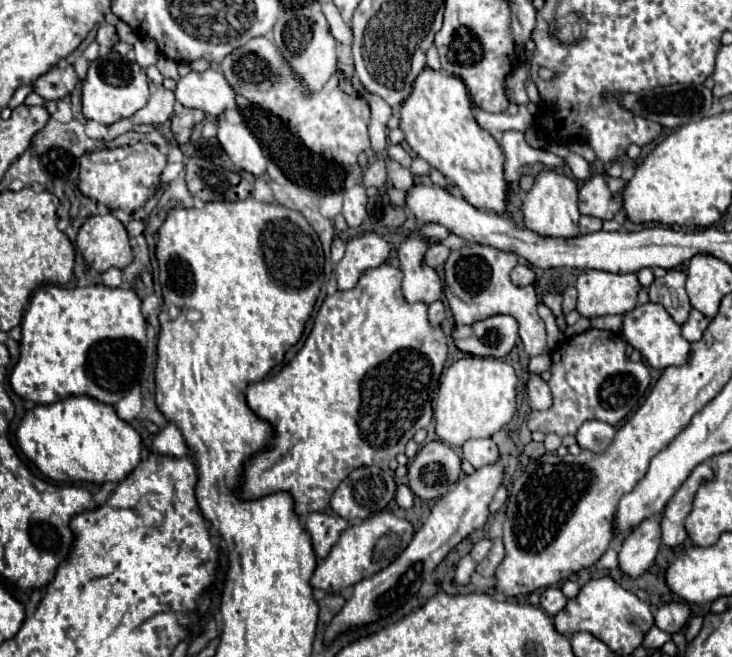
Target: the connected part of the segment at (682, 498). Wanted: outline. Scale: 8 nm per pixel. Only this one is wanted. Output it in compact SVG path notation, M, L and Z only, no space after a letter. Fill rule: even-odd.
M699 464L693 468L689 478L681 484L681 488L675 492L671 502L667 502L663 514L661 514L661 542L669 548L677 548L685 542L685 518L691 512L693 494L697 488L713 478L713 470L707 464Z

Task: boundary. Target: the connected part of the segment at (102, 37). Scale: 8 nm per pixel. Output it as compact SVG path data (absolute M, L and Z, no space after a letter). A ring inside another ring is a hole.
M101 24L99 30L97 30L97 42L105 48L113 48L117 42L119 42L119 36L117 36L117 30L115 26L109 26L109 24Z

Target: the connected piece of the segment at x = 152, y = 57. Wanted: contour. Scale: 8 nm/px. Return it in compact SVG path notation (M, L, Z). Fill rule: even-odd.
M141 38L137 44L135 44L135 56L137 56L137 64L141 68L147 68L147 66L153 66L159 58L159 50L157 50L157 44L155 40L149 40L149 38Z

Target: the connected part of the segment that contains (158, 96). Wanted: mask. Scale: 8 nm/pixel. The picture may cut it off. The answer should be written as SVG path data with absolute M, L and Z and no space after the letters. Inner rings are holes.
M149 82L151 88L151 96L145 108L141 108L135 116L133 122L135 124L153 124L159 126L163 122L167 122L173 116L173 106L175 106L175 94L171 90L167 90L161 84L153 84Z

